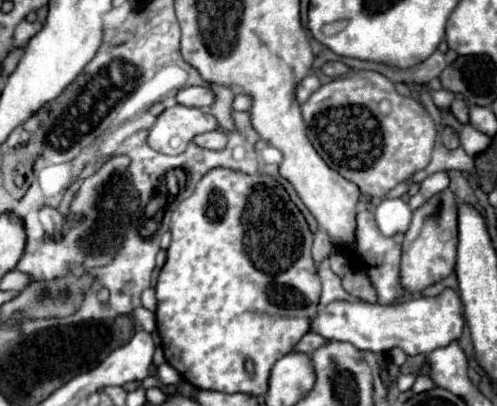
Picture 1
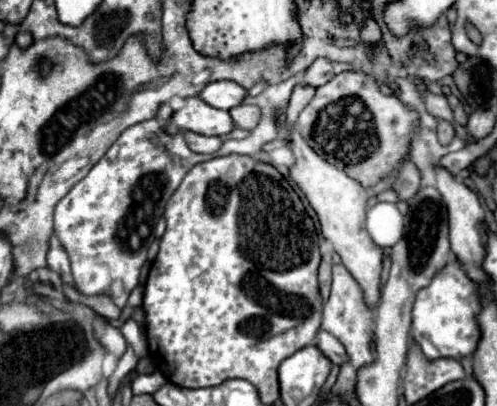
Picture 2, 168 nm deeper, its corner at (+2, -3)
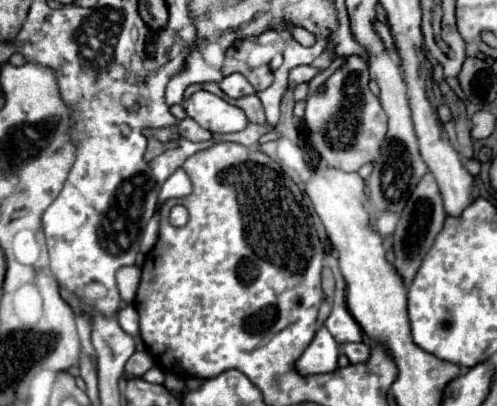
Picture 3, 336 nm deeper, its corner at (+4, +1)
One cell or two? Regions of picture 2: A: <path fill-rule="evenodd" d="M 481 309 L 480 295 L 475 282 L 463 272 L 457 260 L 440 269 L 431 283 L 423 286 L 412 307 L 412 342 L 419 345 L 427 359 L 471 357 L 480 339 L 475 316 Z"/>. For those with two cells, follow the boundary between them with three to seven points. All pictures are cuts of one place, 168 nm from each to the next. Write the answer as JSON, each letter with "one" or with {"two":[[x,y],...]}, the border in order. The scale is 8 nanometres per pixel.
{"A":"one"}

